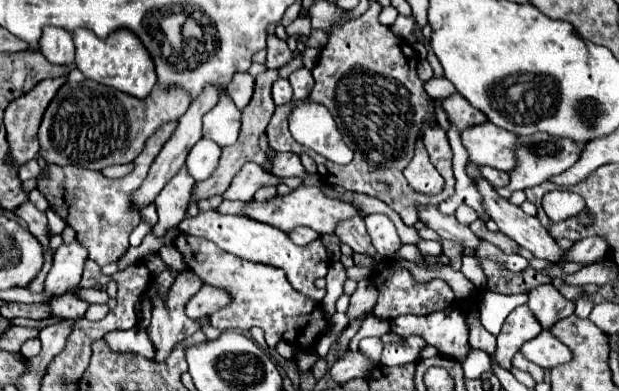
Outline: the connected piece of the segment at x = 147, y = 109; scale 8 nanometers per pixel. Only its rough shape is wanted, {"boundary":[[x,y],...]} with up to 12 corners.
{"boundary":[[89,79],[43,115],[41,157],[97,171],[131,163],[191,95],[137,99]]}

